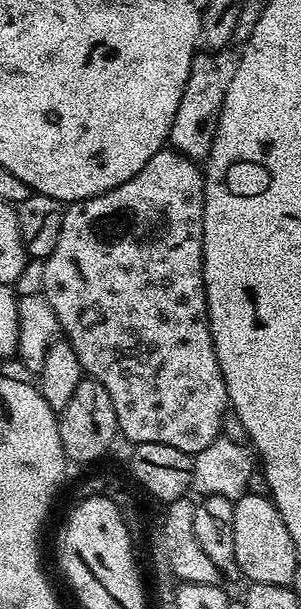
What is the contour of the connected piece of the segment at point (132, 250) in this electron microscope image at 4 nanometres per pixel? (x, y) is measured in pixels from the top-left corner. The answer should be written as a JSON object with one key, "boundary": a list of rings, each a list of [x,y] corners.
{"boundary":[[[164,148],[124,184],[112,188],[103,194],[72,202],[66,206],[64,225],[60,228],[60,240],[56,248],[43,261],[44,276],[42,293],[45,294],[52,309],[56,312],[59,331],[65,341],[72,344],[80,360],[83,371],[94,378],[112,396],[112,408],[116,412],[118,433],[130,444],[147,442],[148,444],[168,444],[180,452],[195,456],[212,444],[222,434],[222,421],[228,413],[228,399],[224,376],[216,360],[214,341],[210,331],[210,317],[206,311],[206,288],[202,285],[202,233],[204,232],[204,192],[206,184],[199,163],[186,158],[173,148]]]}

